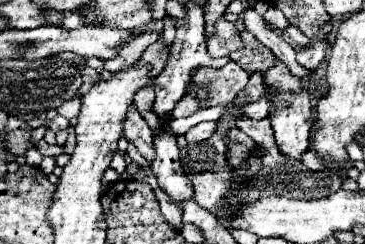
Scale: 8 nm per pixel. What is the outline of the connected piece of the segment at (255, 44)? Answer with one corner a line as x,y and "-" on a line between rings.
245,30
241,33
243,48
232,52
230,58
251,76
255,72
265,74
273,64
275,56
267,46
261,46
252,33

